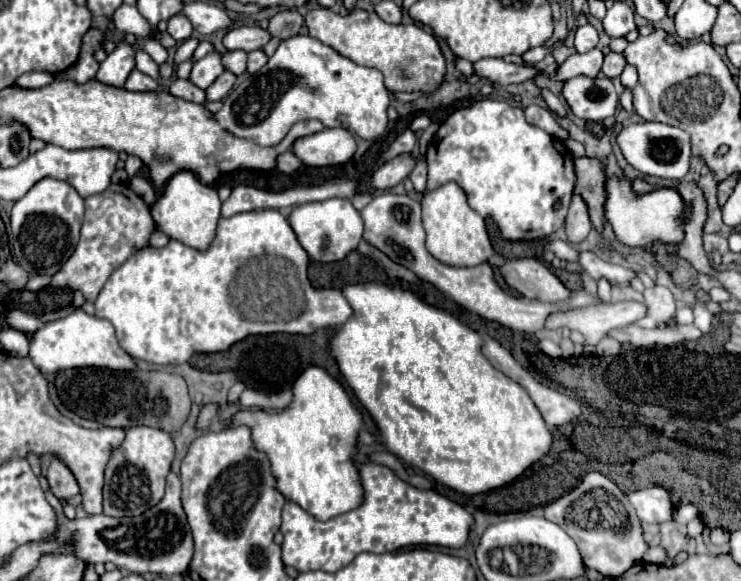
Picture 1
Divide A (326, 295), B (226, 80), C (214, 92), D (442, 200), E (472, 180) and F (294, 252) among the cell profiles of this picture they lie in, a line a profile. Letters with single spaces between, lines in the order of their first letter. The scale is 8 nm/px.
A F
B C
D
E

